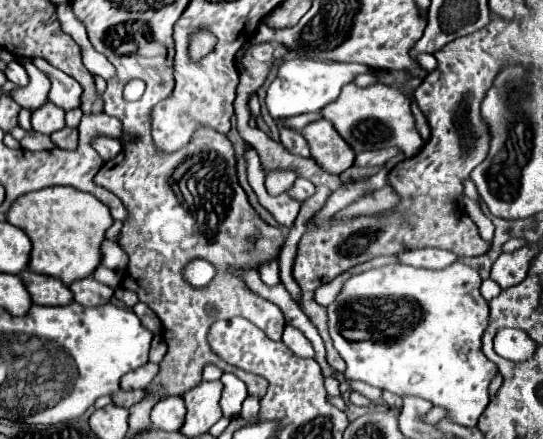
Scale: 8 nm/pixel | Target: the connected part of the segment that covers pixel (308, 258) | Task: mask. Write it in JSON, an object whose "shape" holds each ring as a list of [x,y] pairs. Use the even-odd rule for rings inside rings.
{"shape":[[[492,16],[492,22],[486,28],[454,40],[434,54],[438,60],[436,70],[414,90],[416,102],[430,124],[432,138],[414,158],[396,164],[388,174],[388,184],[402,198],[394,216],[380,220],[372,216],[358,216],[348,222],[330,220],[324,228],[314,228],[312,222],[308,222],[292,272],[302,288],[302,310],[318,328],[326,344],[326,362],[334,370],[344,372],[346,364],[326,332],[326,306],[314,302],[318,286],[324,286],[324,282],[334,280],[352,266],[364,264],[382,254],[402,254],[416,248],[442,248],[458,256],[482,256],[490,250],[492,244],[482,240],[478,226],[458,210],[458,200],[462,194],[462,180],[468,178],[474,166],[478,166],[488,154],[490,134],[480,118],[480,100],[502,66],[518,62],[526,64],[526,46],[520,42],[518,32],[516,24]]]}

